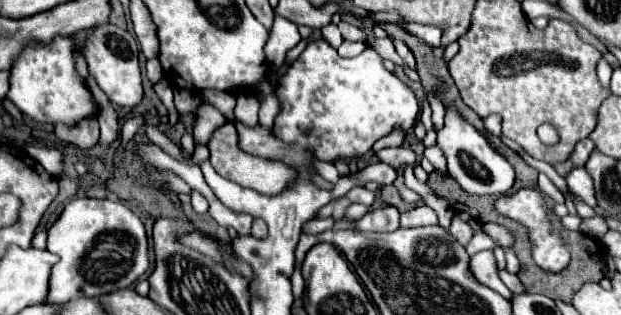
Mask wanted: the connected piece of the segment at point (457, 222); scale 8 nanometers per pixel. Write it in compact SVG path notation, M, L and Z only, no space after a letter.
M453 217L451 227L449 227L449 233L451 233L451 235L453 235L461 245L467 245L467 243L469 243L469 239L473 237L471 227L469 227L465 221L461 221L459 217Z

